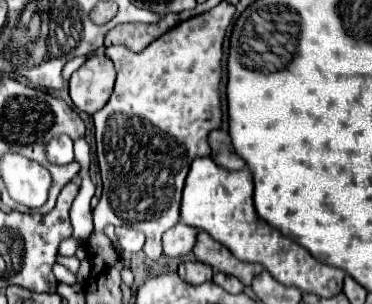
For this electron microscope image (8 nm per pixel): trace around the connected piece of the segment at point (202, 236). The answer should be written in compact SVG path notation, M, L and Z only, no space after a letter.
M200 231L196 245L194 245L194 255L198 261L210 265L214 271L222 271L228 273L236 279L240 279L244 285L250 285L254 275L258 275L262 271L260 265L252 265L252 263L242 263L236 257L232 257L232 253L222 247L218 241L214 241L208 233Z

